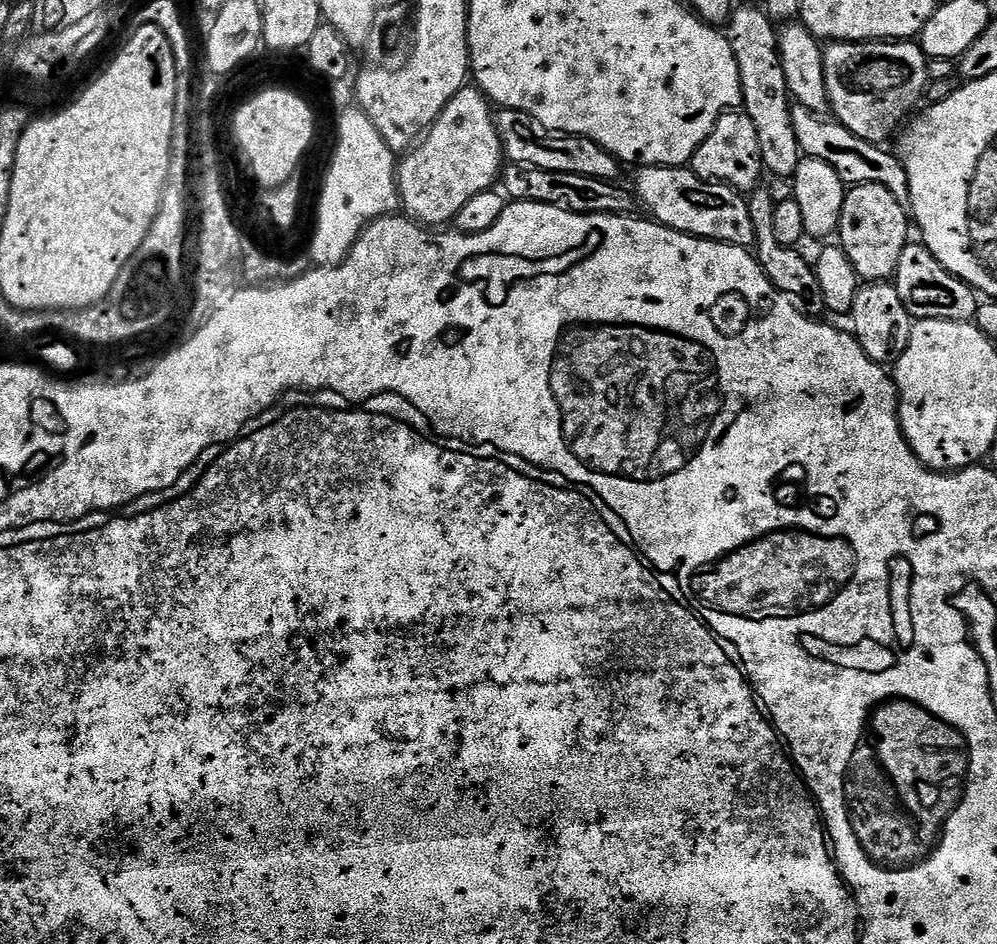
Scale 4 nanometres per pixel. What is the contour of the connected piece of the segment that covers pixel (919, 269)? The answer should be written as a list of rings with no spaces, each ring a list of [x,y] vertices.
[[[910,242],[904,247],[902,258],[898,258],[894,283],[898,298],[902,298],[902,306],[906,306],[913,321],[972,322],[981,306],[976,289],[950,274],[950,270],[946,270],[946,266],[942,266],[942,262],[938,262],[922,242]]]

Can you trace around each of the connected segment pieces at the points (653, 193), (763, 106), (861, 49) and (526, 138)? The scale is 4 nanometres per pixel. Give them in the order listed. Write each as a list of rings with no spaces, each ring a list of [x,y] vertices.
[[[691,167],[645,168],[636,176],[634,196],[644,203],[649,217],[687,236],[700,236],[703,240],[720,240],[723,244],[737,244],[751,249],[756,243],[756,231],[748,201],[728,184],[714,184],[698,178]]]
[[[733,7],[728,17],[726,35],[730,50],[738,62],[738,74],[742,86],[742,110],[754,122],[758,130],[758,150],[762,150],[764,172],[769,177],[795,177],[802,159],[798,134],[794,134],[792,121],[793,101],[790,99],[786,74],[780,61],[780,38],[777,25],[763,7]]]
[[[916,42],[829,43],[824,48],[824,77],[831,115],[858,138],[871,144],[883,145],[888,142],[884,140],[890,139],[892,135],[893,139],[901,125],[913,115],[912,107],[919,100],[921,102],[925,99],[930,83],[928,61],[929,57],[925,56],[924,49]]]
[[[500,108],[495,113],[494,119],[505,157],[511,163],[534,166],[551,172],[586,174],[590,178],[609,182],[615,181],[617,179],[615,176],[622,171],[616,157],[610,155],[602,146],[581,136],[550,130],[546,126],[542,126],[542,122],[538,122],[538,118],[530,118],[530,114],[509,108]]]

